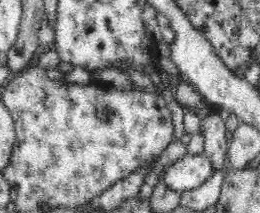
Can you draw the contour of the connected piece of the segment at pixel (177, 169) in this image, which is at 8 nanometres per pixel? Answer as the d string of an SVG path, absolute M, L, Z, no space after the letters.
M205 153L185 154L166 167L163 179L165 185L176 192L190 191L202 185L213 174L212 162Z

